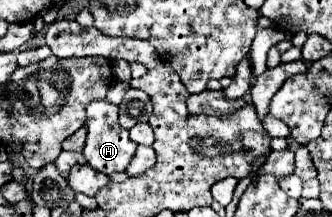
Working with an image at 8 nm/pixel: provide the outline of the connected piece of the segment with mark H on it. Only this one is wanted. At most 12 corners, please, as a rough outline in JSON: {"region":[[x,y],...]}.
{"region":[[109,100],[87,106],[83,156],[97,172],[125,172],[137,144]]}

